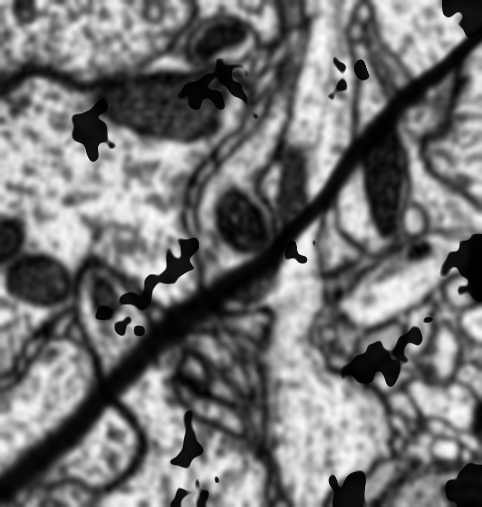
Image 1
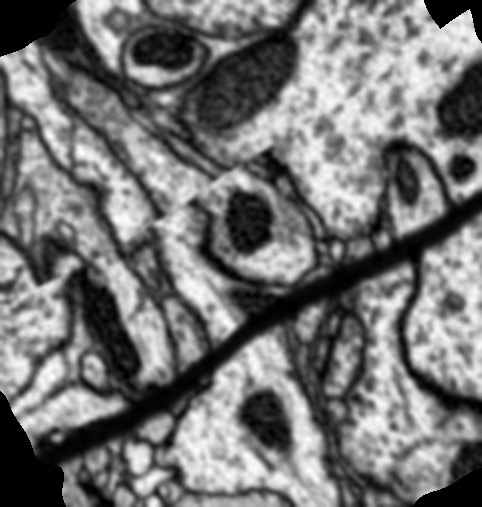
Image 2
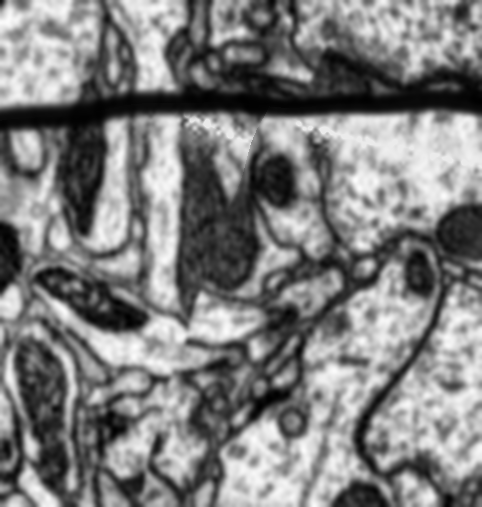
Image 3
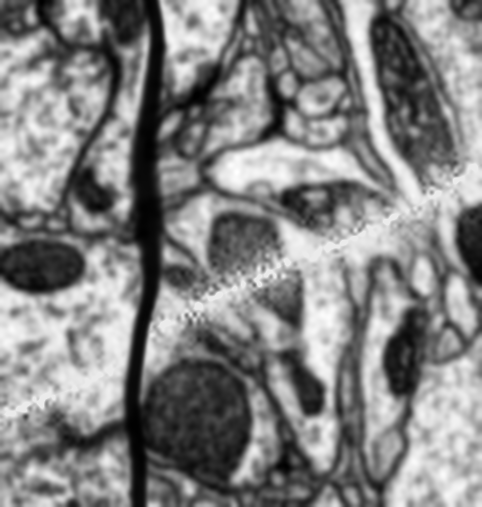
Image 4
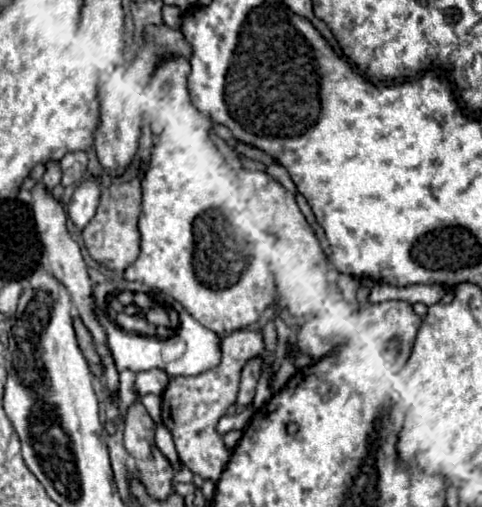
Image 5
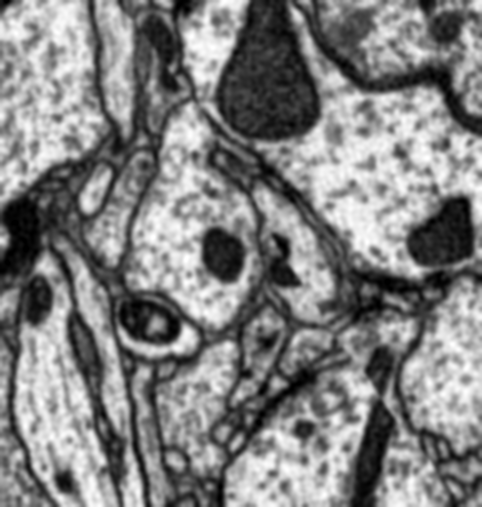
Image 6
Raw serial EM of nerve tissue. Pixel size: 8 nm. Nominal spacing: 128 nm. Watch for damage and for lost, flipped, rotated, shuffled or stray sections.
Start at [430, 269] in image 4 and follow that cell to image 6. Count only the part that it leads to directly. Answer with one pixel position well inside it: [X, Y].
[92, 194]

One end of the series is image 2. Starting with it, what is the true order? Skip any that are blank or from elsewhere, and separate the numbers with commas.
2, 1, 3, 4, 5, 6

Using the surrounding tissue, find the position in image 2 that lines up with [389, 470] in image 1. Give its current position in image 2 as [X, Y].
[220, 494]

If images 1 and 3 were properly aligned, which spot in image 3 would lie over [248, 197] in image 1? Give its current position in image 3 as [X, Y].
[260, 145]

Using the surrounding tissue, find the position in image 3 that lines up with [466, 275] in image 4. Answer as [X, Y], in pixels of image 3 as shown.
[26, 215]

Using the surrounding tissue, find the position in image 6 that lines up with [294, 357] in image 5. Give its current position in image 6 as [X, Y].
[294, 360]

